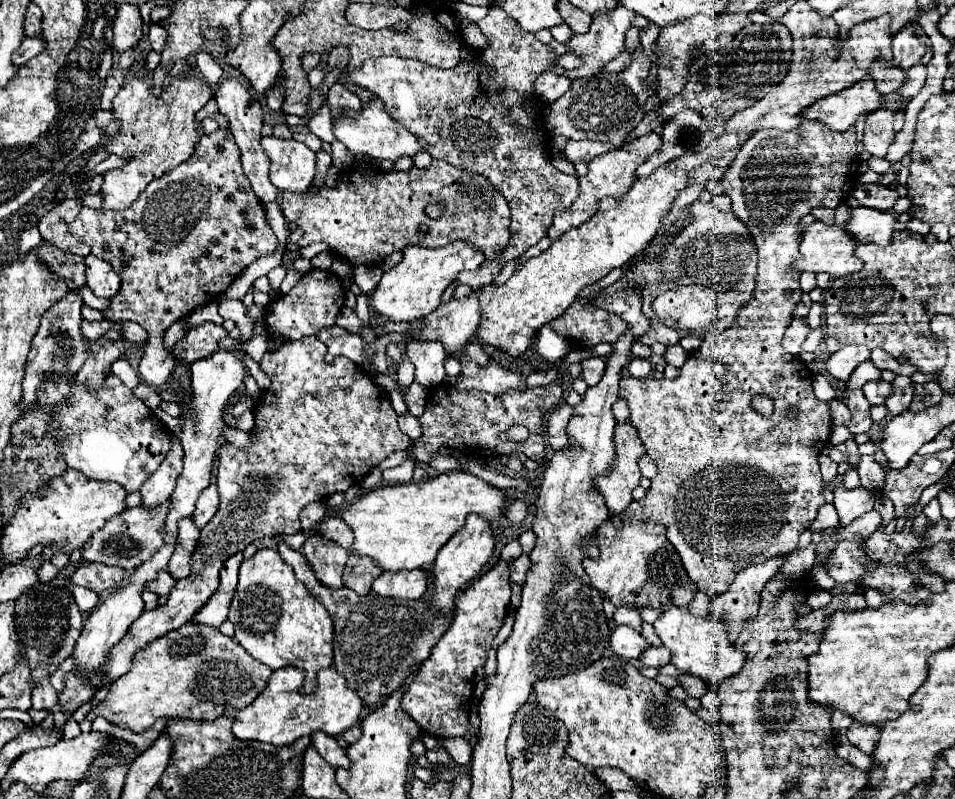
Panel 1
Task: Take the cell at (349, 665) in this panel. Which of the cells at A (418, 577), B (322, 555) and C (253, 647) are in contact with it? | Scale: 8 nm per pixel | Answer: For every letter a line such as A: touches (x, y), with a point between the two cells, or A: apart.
A: touches (396, 597)
B: touches (316, 577)
C: touches (315, 599)

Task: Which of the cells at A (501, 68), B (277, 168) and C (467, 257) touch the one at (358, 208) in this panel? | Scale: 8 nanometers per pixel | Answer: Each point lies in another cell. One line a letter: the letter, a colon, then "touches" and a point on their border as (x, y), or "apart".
A: touches (492, 186)
B: touches (293, 192)
C: touches (448, 243)

